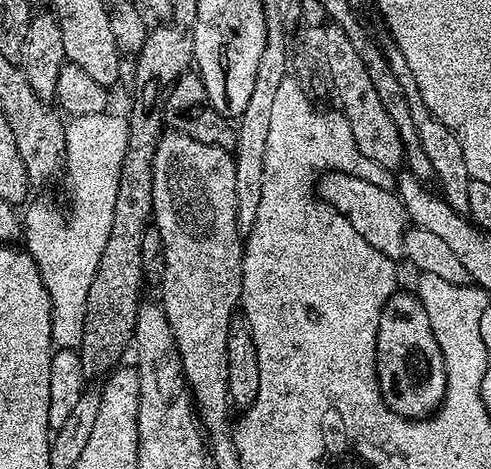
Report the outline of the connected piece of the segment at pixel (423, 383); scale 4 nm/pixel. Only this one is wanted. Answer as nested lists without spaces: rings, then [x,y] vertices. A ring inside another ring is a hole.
[[[414,293],[391,295],[380,314],[376,338],[376,376],[388,408],[403,419],[426,419],[439,411],[446,393],[442,349],[430,329],[430,317]]]

